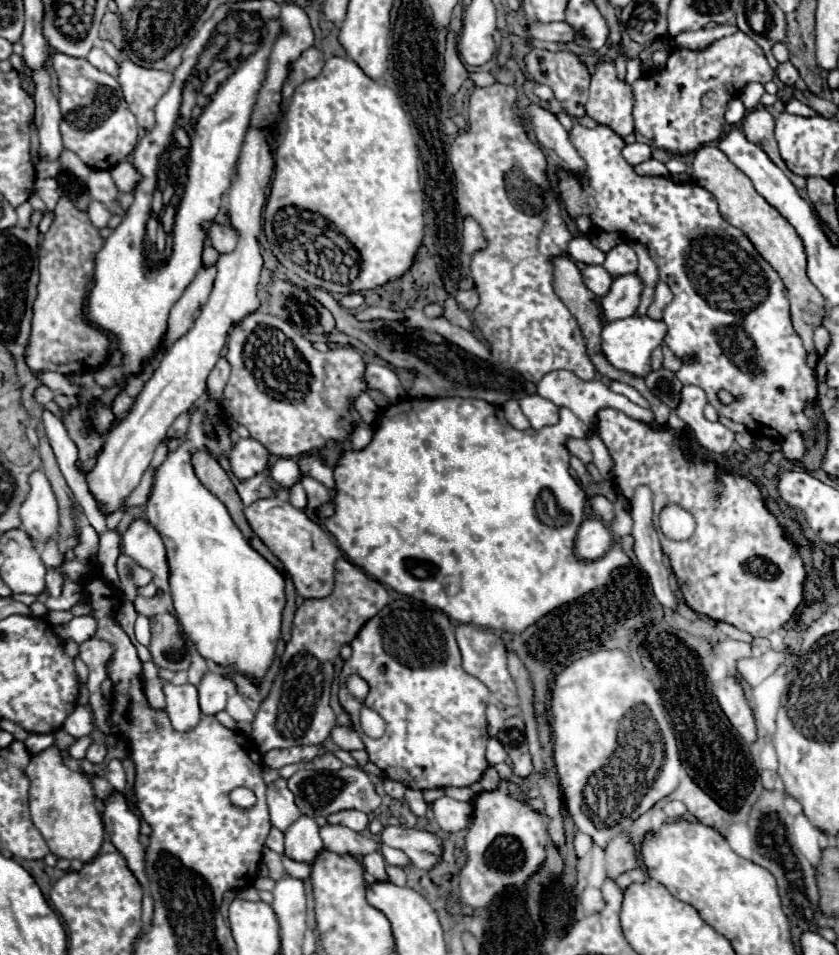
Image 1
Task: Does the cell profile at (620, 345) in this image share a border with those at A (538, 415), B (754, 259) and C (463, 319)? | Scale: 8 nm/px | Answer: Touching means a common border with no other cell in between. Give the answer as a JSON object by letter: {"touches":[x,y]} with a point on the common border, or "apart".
{"A":"apart","B":{"touches":[667,329]},"C":"apart"}

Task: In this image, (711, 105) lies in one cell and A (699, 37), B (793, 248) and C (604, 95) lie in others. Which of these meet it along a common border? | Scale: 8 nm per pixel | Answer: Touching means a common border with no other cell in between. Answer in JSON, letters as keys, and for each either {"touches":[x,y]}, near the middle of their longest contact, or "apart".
{"A":{"touches":[707,44]},"B":{"touches":[702,147]},"C":{"touches":[633,108]}}

